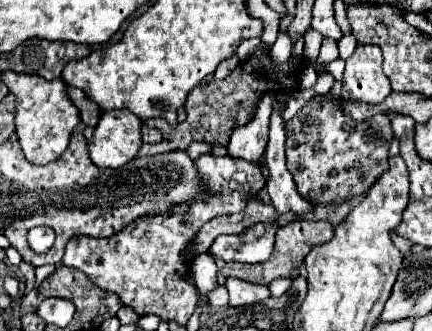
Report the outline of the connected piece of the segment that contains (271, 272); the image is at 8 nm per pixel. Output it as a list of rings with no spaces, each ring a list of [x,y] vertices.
[[[292,220],[286,226],[280,226],[276,232],[276,244],[274,244],[274,256],[264,264],[244,264],[244,262],[226,262],[224,268],[218,270],[218,284],[224,286],[226,278],[236,276],[242,280],[248,280],[252,284],[264,284],[268,286],[276,278],[296,278],[300,276],[300,268],[304,264],[306,254],[318,246],[328,242],[334,236],[334,228],[330,222],[308,222],[308,220]]]

